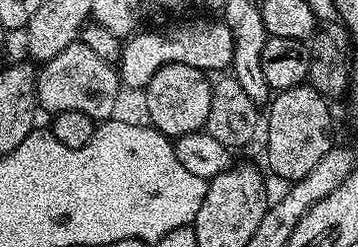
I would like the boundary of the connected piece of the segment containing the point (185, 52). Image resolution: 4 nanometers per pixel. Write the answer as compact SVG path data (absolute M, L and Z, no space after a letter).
M192 17L189 23L180 23L184 21L176 21L173 27L164 27L161 31L148 31L152 29L141 29L131 36L120 48L120 61L118 64L118 74L121 84L125 88L140 87L147 88L148 83L154 77L154 73L158 73L158 69L162 69L171 63L178 65L190 65L196 67L199 71L205 73L213 73L212 71L220 71L231 68L232 58L234 57L234 41L230 37L230 29L219 18L216 19L200 19L204 17Z

